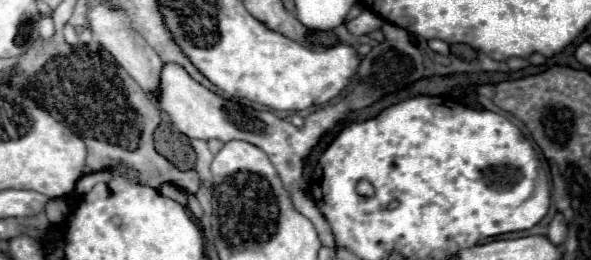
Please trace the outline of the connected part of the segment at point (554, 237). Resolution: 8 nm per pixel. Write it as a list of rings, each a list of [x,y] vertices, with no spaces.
[[[558,212],[556,216],[554,216],[554,220],[550,222],[550,228],[548,228],[548,238],[554,242],[554,244],[562,244],[564,242],[564,238],[566,238],[566,220],[564,220],[564,216]]]

